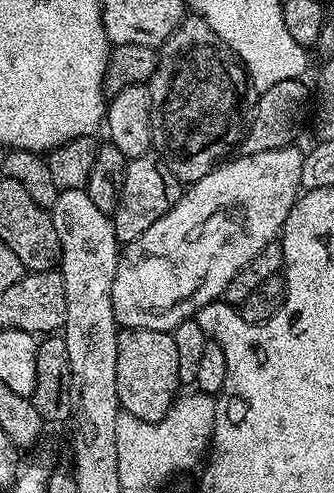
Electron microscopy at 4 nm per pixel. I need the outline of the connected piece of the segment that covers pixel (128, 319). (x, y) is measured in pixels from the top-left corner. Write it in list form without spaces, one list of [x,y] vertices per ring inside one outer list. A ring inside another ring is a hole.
[[[292,145],[287,148],[275,148],[273,151],[261,151],[250,154],[240,154],[222,162],[216,166],[202,179],[192,182],[181,195],[175,207],[171,207],[171,211],[167,211],[167,215],[163,215],[163,219],[151,223],[151,227],[147,227],[147,231],[143,231],[143,235],[139,235],[139,239],[128,242],[120,250],[117,259],[117,270],[115,271],[115,279],[111,287],[111,303],[115,311],[115,319],[118,326],[125,329],[146,329],[147,331],[163,331],[164,333],[172,333],[174,329],[179,327],[179,323],[194,318],[198,310],[218,300],[225,291],[227,283],[231,281],[269,243],[276,240],[281,230],[284,229],[287,215],[290,214],[291,207],[297,201],[301,193],[301,177],[302,163],[304,161],[304,152],[297,149],[298,146]]]

